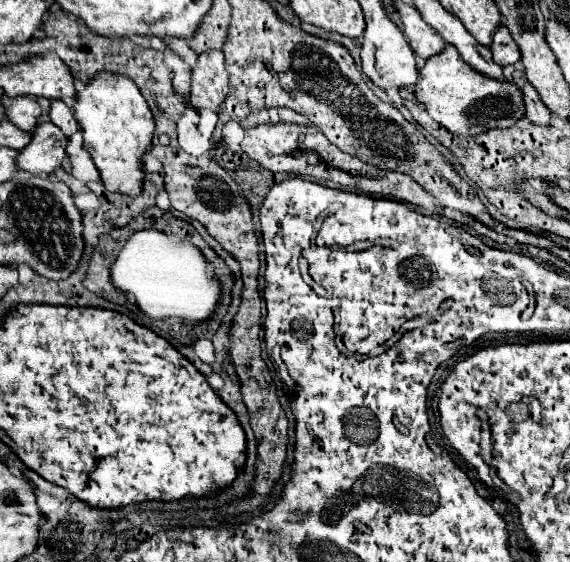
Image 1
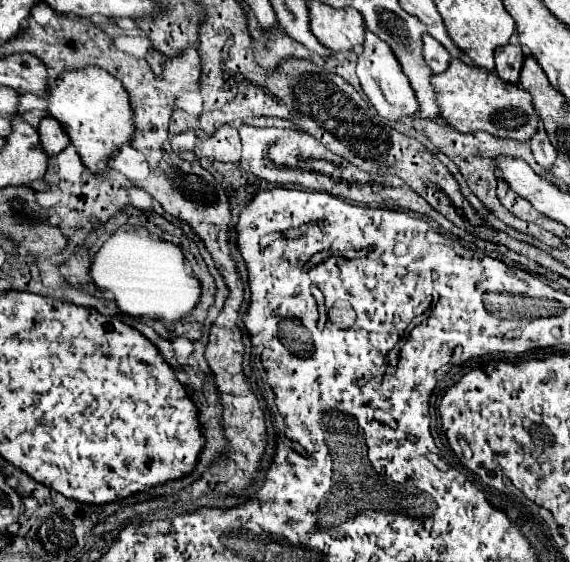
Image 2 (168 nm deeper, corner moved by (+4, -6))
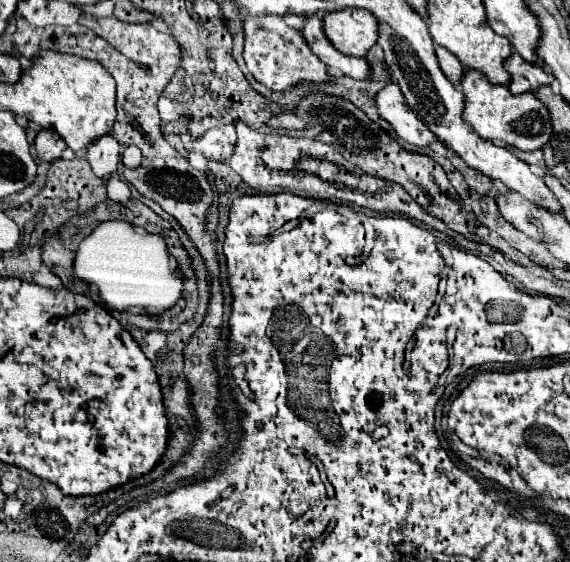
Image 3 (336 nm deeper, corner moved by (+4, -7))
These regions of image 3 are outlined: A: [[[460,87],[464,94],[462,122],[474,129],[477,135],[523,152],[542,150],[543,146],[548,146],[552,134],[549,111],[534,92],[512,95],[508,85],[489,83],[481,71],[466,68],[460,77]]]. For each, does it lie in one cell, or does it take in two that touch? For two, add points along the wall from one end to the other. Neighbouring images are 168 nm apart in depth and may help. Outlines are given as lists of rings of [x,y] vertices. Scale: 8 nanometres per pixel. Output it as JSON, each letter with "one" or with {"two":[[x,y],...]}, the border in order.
{"A":"one"}

